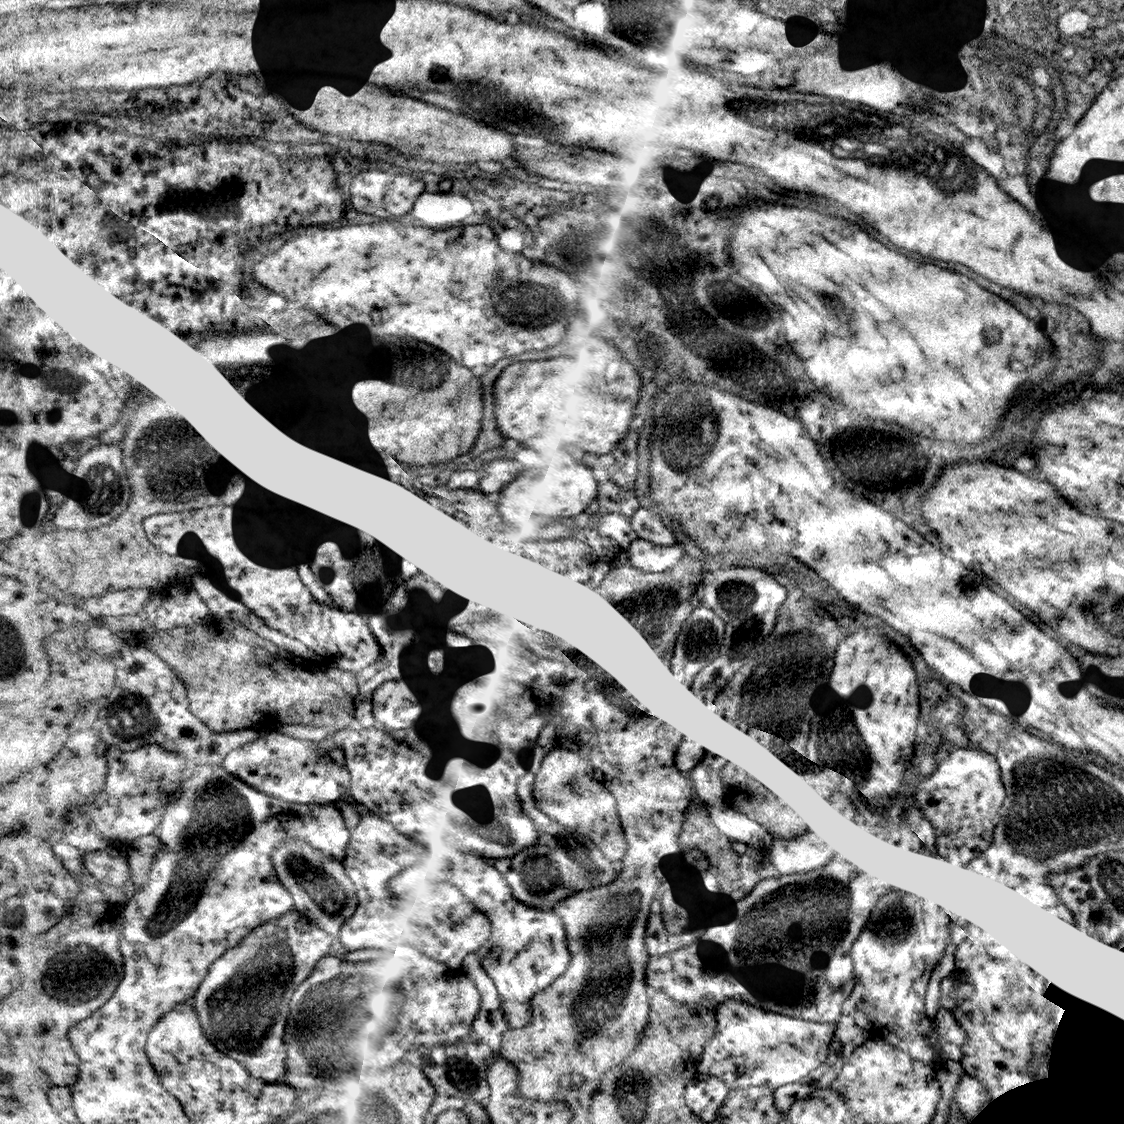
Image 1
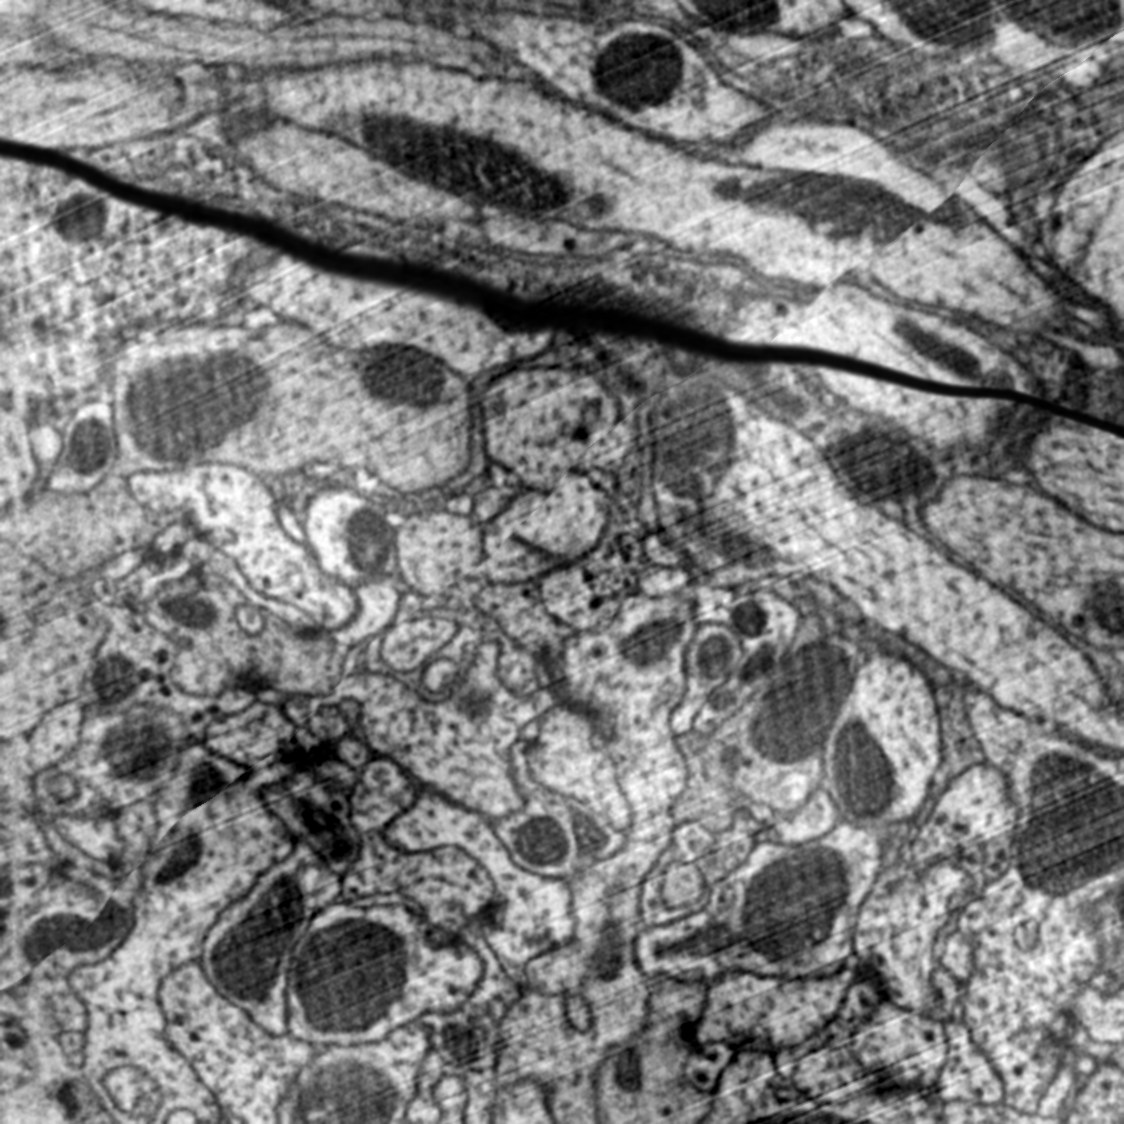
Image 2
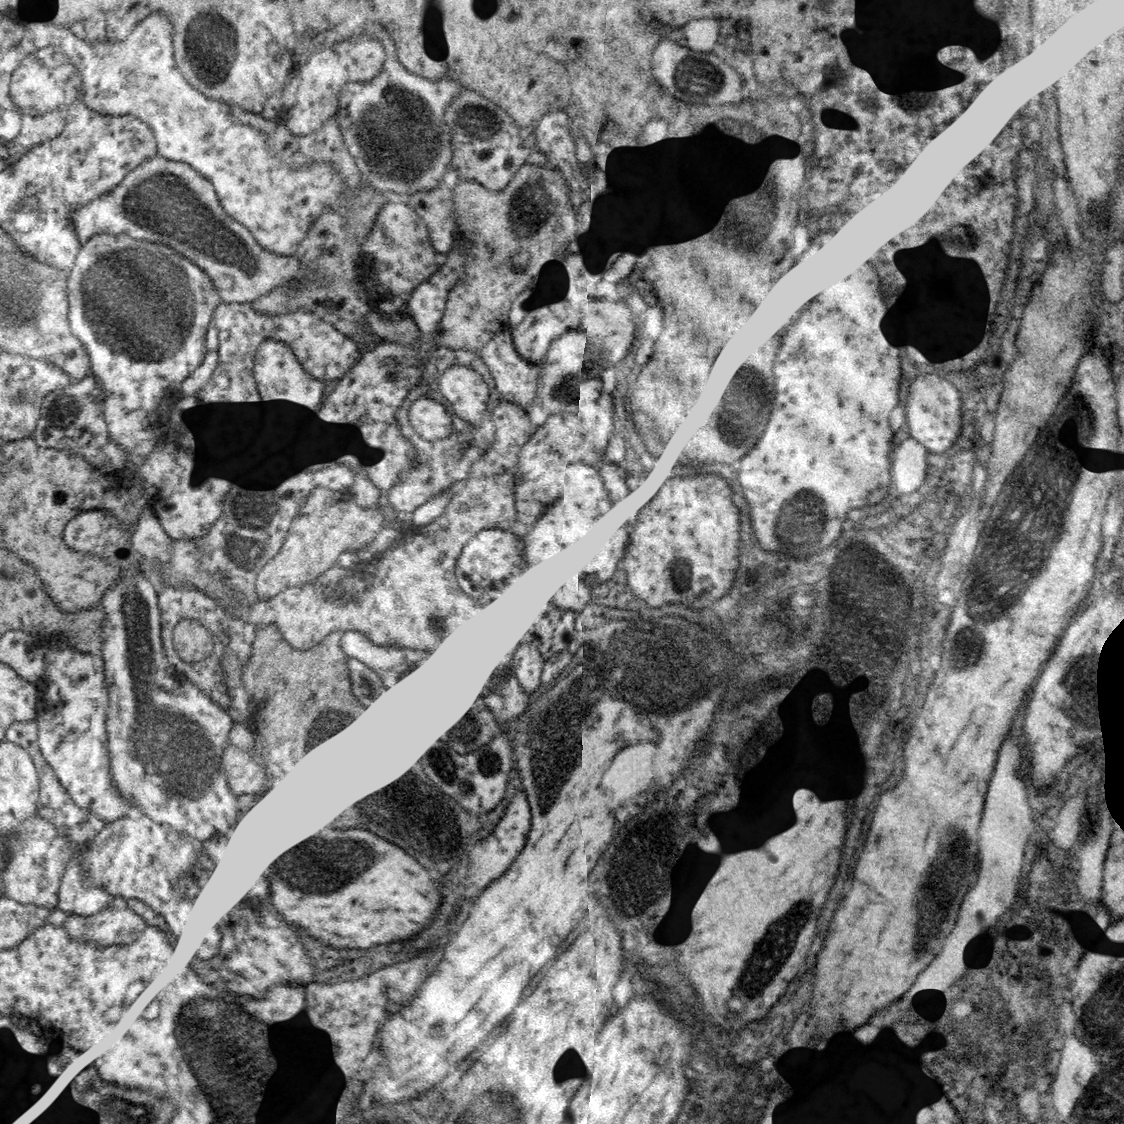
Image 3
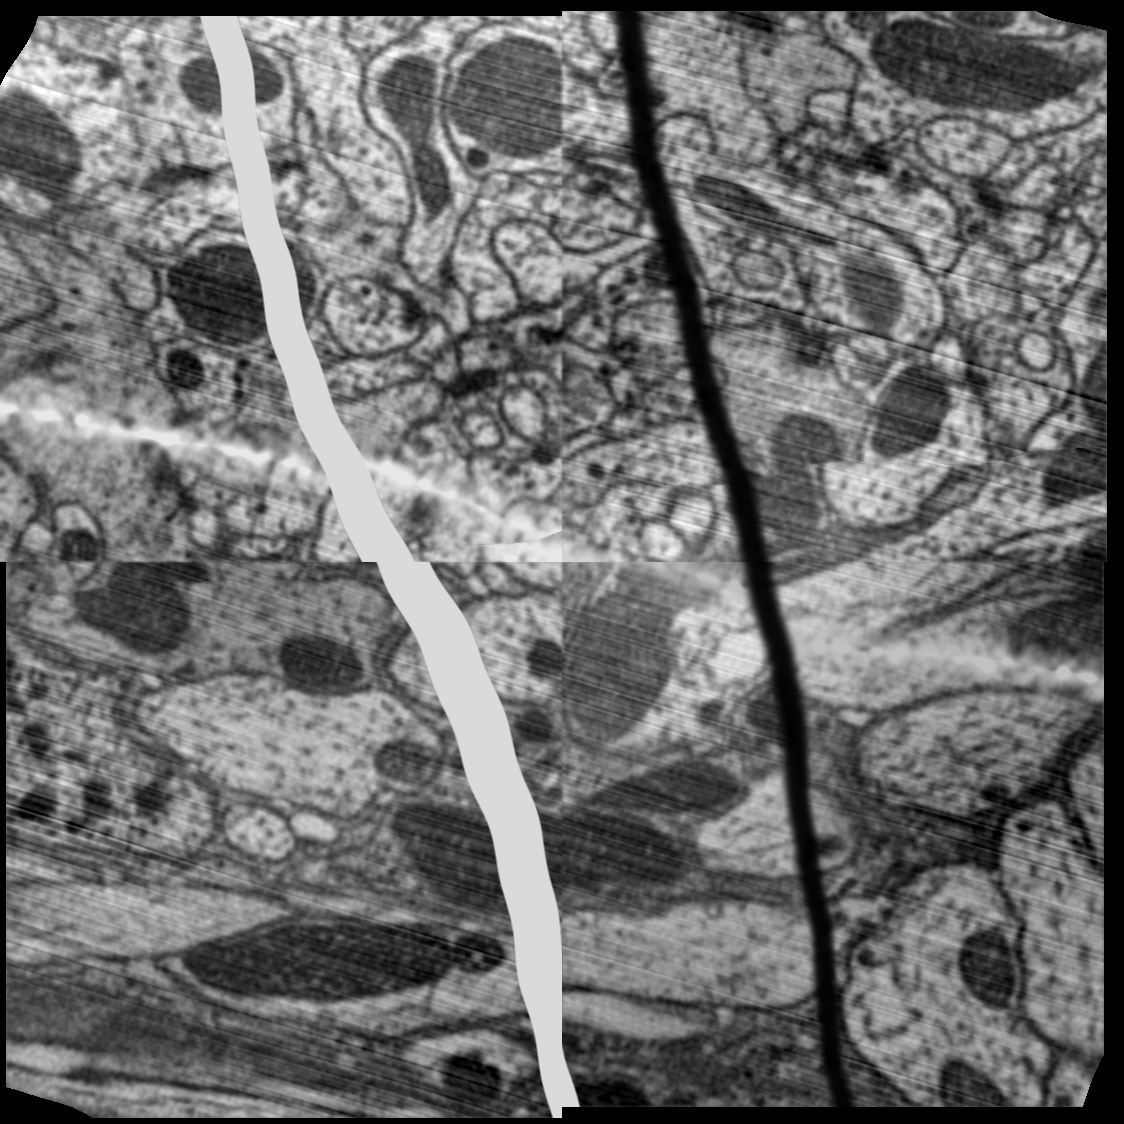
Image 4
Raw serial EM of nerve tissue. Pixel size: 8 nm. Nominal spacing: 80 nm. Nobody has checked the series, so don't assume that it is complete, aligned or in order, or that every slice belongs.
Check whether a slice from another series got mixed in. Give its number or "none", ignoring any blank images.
none

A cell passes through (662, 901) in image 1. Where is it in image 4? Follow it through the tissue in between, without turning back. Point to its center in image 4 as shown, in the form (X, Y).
(756, 269)

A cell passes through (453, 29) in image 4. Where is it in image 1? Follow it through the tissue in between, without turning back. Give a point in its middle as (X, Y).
(243, 1003)

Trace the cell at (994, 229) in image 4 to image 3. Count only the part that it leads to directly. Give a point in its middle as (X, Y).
(74, 895)

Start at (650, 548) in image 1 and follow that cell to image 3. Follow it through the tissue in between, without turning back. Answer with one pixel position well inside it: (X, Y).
(528, 664)

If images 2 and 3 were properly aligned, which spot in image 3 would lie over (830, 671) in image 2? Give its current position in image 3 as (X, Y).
(437, 846)

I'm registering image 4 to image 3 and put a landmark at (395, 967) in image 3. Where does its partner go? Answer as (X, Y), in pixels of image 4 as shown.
(947, 524)

